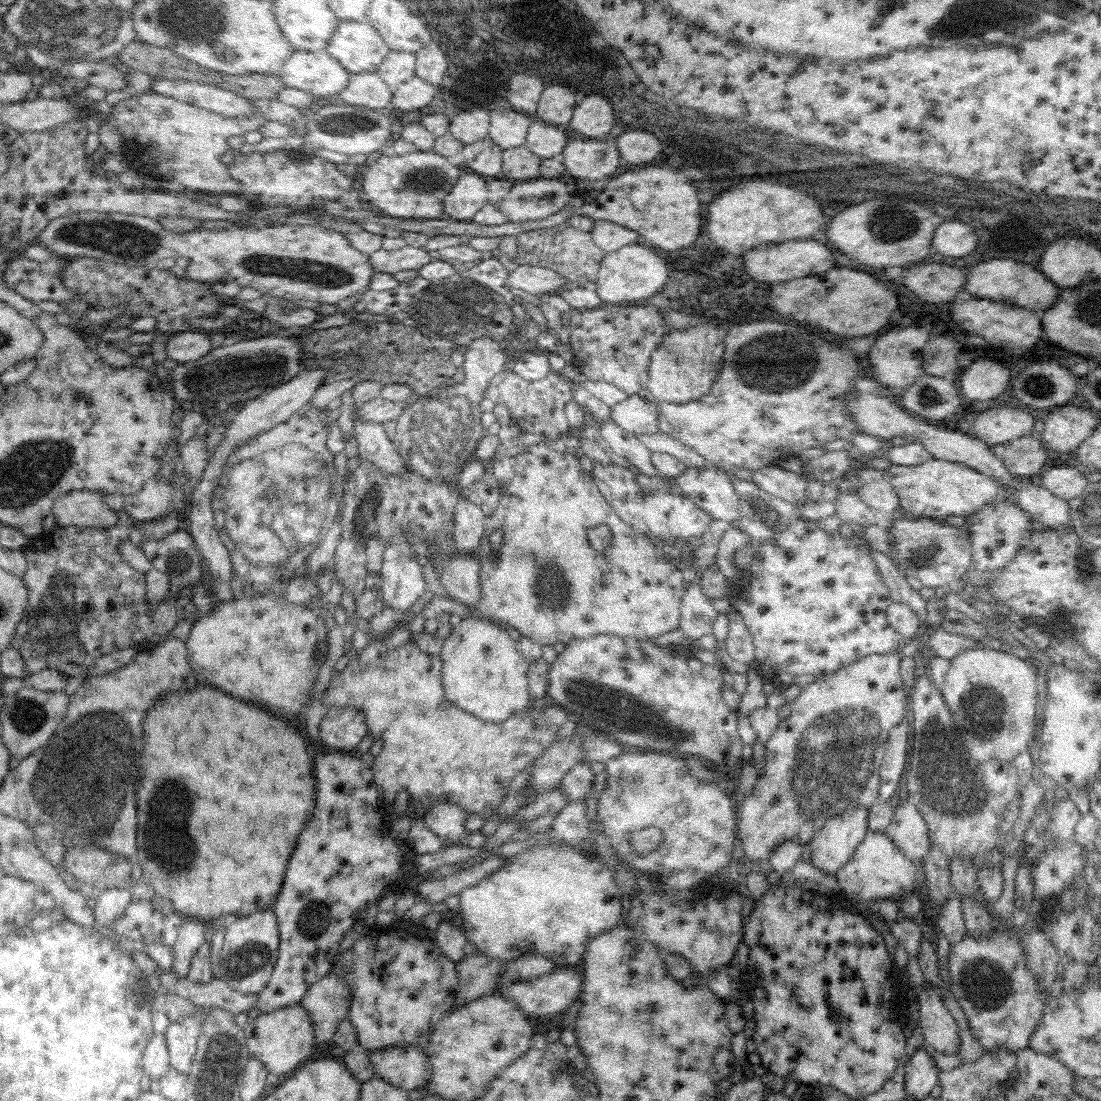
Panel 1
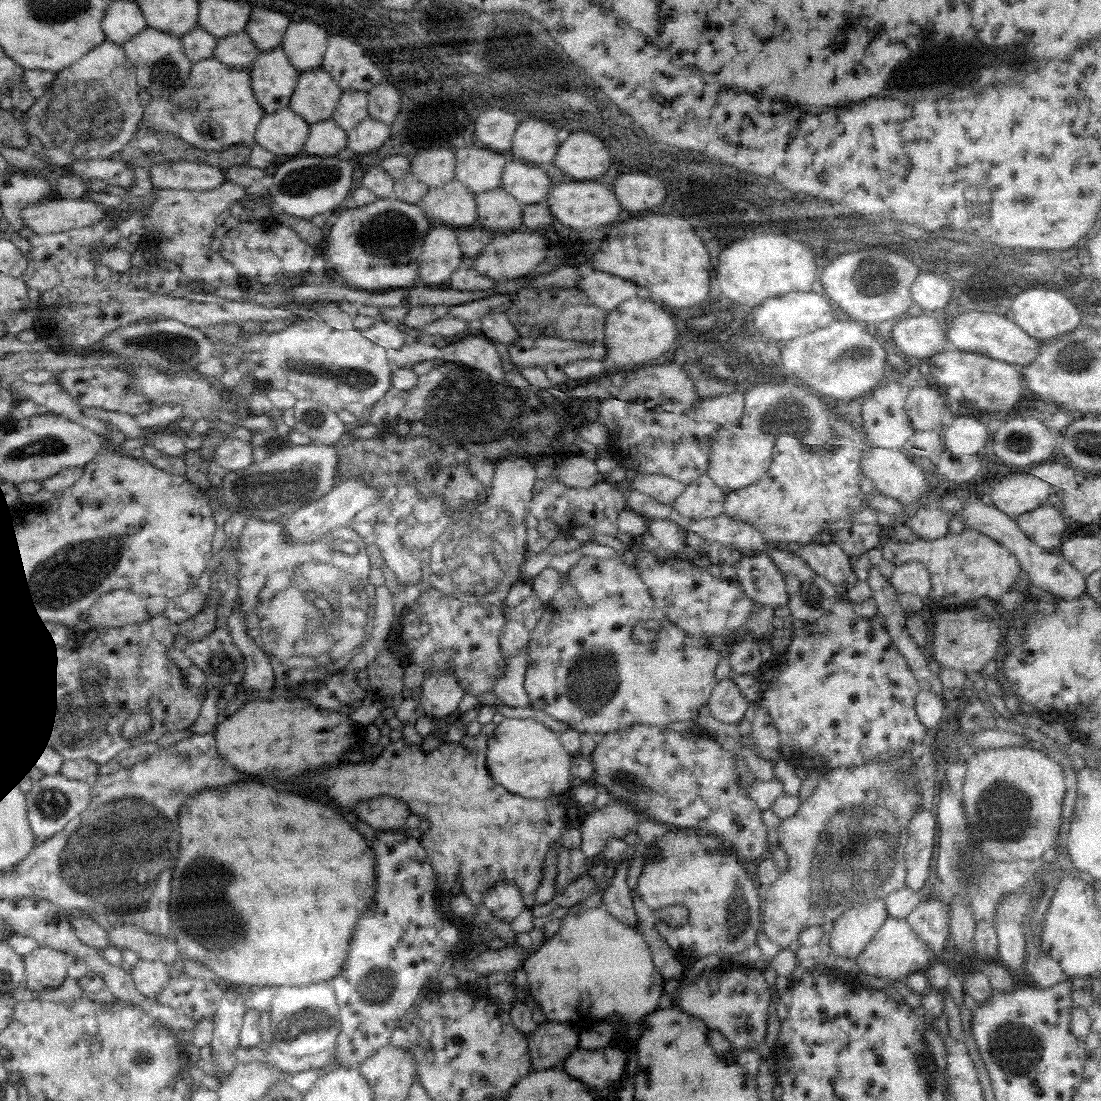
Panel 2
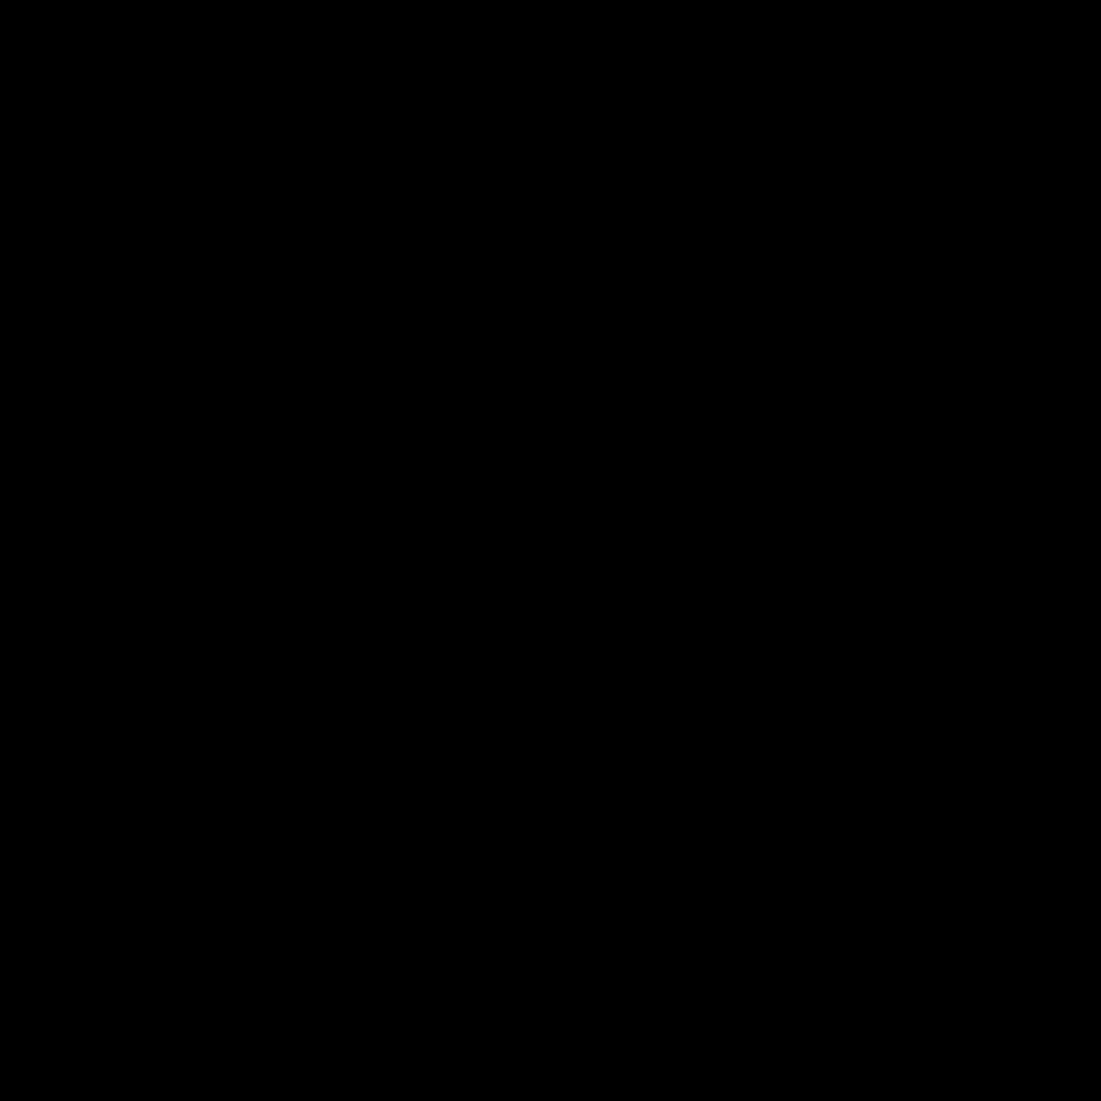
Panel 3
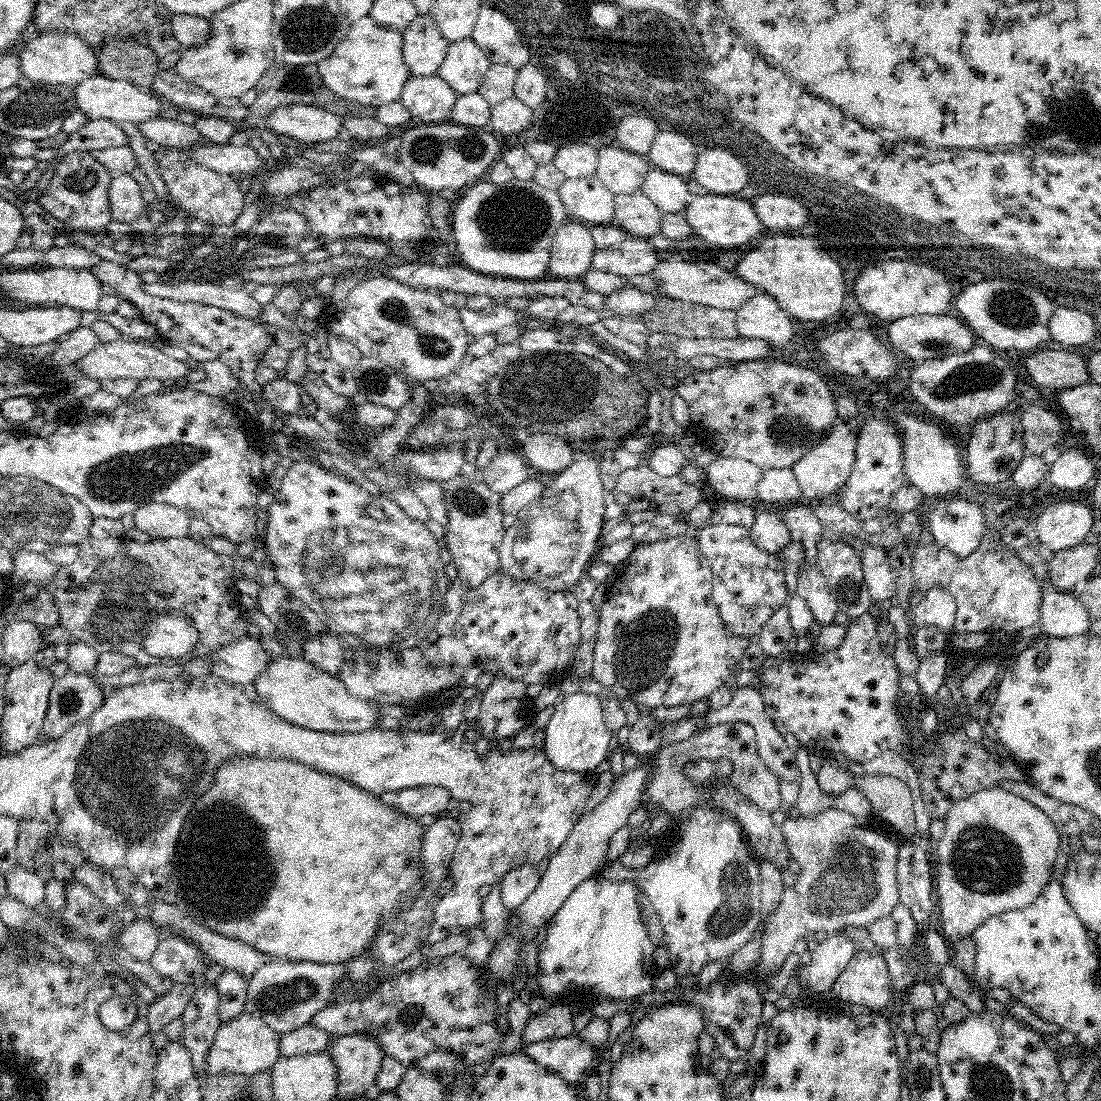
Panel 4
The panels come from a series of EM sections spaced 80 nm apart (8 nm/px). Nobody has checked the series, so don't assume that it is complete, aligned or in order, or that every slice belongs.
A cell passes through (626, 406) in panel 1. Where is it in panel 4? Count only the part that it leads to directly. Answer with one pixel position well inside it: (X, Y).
(777, 485)

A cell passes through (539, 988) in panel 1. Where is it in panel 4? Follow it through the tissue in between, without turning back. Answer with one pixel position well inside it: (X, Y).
(573, 1060)

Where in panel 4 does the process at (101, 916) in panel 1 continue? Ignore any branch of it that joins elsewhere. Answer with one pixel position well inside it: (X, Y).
(140, 938)

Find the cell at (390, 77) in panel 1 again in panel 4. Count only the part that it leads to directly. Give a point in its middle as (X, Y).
(500, 84)

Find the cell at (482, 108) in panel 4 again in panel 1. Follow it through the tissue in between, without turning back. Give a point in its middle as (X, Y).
(369, 92)

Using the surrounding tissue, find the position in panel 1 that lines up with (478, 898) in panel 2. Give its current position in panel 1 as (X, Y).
(419, 830)

